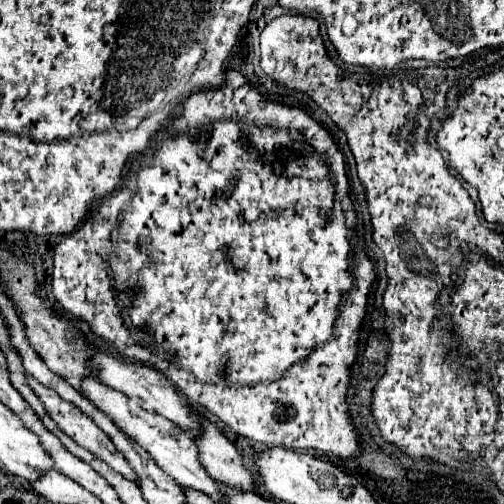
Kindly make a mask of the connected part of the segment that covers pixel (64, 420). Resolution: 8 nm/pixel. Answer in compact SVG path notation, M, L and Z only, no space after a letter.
M27 378L31 388L35 390L35 394L41 398L41 402L45 404L47 412L51 414L51 418L57 422L57 426L67 434L71 436L79 446L91 450L97 458L101 458L103 462L107 462L113 470L117 470L119 474L123 474L127 480L133 480L135 484L139 484L139 478L135 478L135 470L131 470L131 466L127 466L127 460L123 458L123 454L119 454L119 450L115 450L113 442L107 438L107 434L103 434L103 430L99 430L99 426L95 426L95 422L91 422L91 418L87 418L87 414L83 414L79 408L71 406L71 402L63 402L63 398L59 398L59 394L55 394L55 390L39 384L35 378Z

